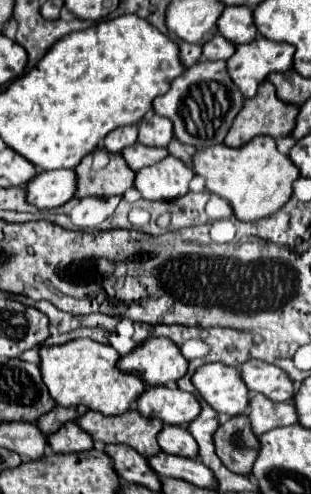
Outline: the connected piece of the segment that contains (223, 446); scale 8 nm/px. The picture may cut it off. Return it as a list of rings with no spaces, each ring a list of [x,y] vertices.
[[[247,414],[231,416],[225,424],[221,424],[215,432],[215,450],[221,462],[239,474],[249,474],[251,466],[257,458],[259,442],[251,432],[251,424]]]

